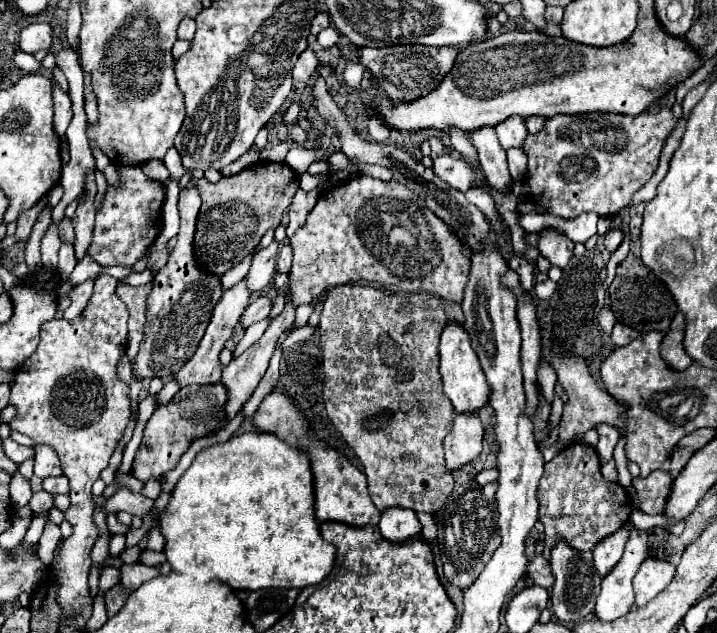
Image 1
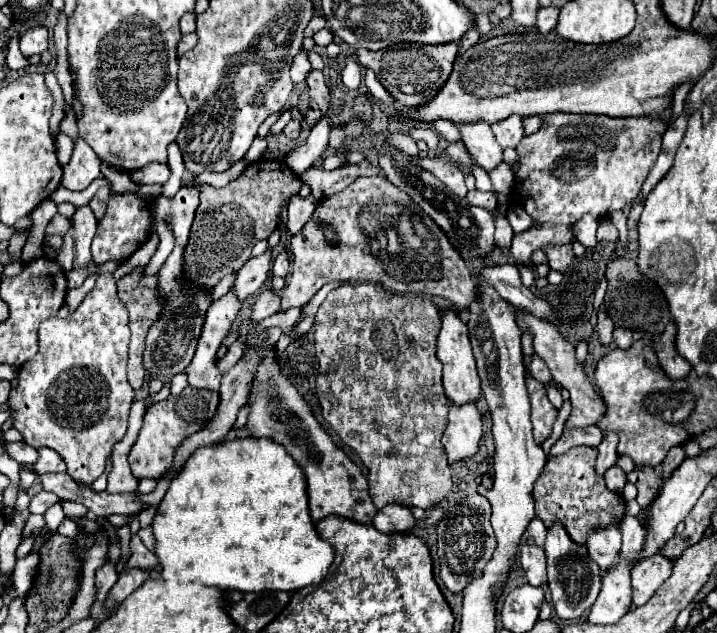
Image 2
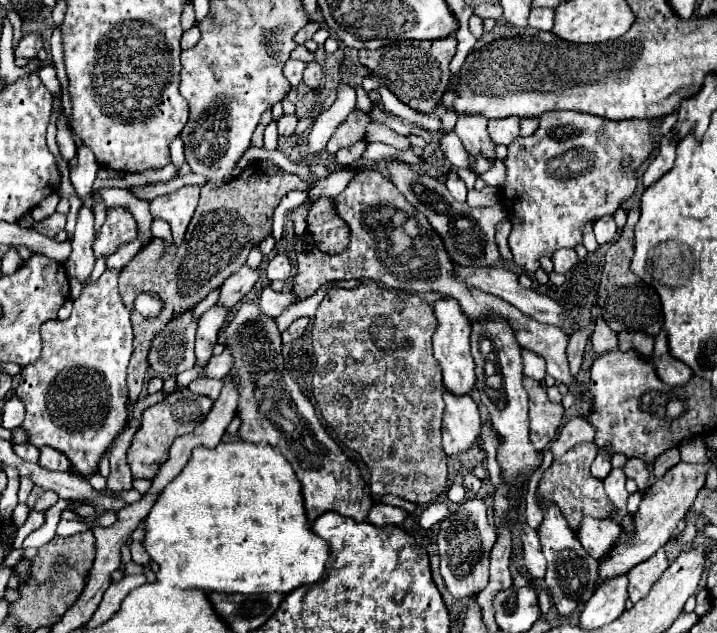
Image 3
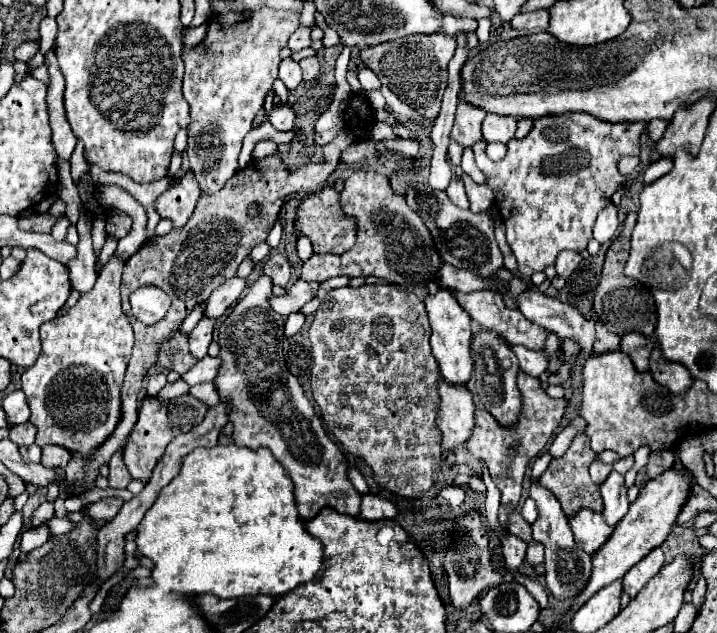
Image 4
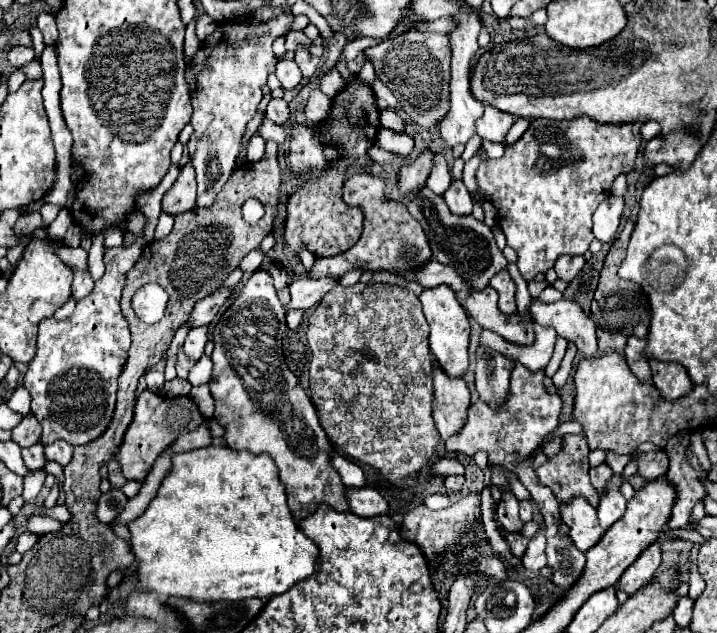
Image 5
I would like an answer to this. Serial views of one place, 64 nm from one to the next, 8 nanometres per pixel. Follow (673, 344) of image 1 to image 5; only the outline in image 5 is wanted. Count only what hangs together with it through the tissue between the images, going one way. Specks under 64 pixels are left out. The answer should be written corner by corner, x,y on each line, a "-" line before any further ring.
650,360
650,368
652,368
652,382
658,388
660,396
666,396
666,400
672,402
692,392
694,384
680,364

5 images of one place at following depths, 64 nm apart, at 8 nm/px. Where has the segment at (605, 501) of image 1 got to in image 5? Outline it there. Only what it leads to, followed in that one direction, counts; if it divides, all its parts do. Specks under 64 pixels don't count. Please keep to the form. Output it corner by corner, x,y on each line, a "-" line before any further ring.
566,434
562,438
562,450
536,468
540,484
548,486
560,502
580,494
586,496
590,504
598,506
598,492
588,478
588,452
590,448
582,434

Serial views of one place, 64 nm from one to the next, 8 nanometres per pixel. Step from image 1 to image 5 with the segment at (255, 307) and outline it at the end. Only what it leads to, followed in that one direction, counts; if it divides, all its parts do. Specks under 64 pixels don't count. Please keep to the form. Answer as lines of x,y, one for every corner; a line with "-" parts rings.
326,276
326,278
296,278
290,284
290,304
286,306
286,310
290,308
300,308
300,310
308,310
314,304
318,304
322,300
322,296
340,284
340,276

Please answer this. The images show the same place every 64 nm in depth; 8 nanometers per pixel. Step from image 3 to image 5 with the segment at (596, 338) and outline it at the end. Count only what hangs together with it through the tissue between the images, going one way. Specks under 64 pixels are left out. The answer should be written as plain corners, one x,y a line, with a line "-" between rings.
598,328
598,348
600,352
624,352
624,344
626,344
626,336
624,334
612,334
612,332
604,332
602,328

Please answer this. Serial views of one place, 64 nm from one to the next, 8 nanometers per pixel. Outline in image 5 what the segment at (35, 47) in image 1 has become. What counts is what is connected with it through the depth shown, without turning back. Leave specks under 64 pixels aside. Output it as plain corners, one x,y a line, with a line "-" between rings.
16,46
12,50
8,50
8,62
12,68
20,68
28,62
34,60
34,48
26,48
26,46

